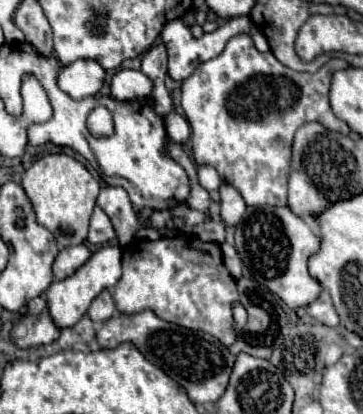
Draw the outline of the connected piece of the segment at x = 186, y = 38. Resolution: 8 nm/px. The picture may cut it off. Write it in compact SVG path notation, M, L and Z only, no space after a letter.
M238 16L238 18L228 20L224 26L216 28L214 32L208 32L208 34L204 34L202 38L194 38L194 36L190 34L190 28L188 28L186 24L182 24L182 20L172 20L172 22L166 24L166 28L162 30L162 40L164 40L164 44L168 46L168 74L170 74L174 80L180 80L180 82L186 80L200 62L206 62L206 60L210 60L210 58L216 58L216 56L224 50L226 42L228 42L230 38L240 36L240 34L250 34L250 28L252 28L250 18L248 18L248 16Z

